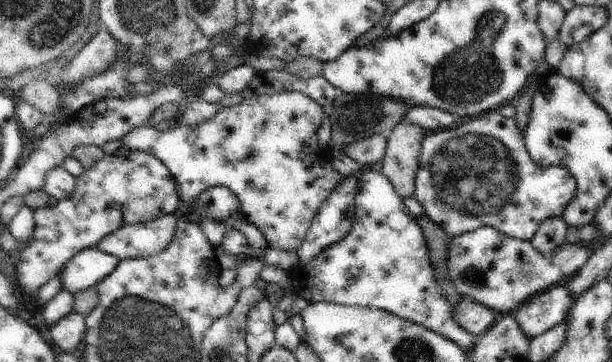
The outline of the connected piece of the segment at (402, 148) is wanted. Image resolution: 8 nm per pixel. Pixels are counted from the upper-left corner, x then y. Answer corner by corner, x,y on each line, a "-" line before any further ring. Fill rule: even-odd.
400,120
386,136
386,154
382,158
382,174
394,186
394,192
406,200
414,196
414,178
420,164
420,148
426,130
418,124

